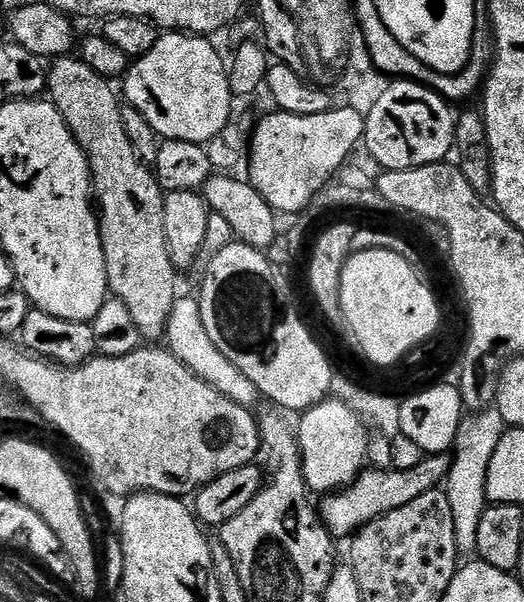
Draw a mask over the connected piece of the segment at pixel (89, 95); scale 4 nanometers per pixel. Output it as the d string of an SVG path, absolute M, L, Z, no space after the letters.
M70 54L50 63L47 85L51 102L65 118L90 162L99 233L105 250L108 291L125 302L142 339L162 341L179 294L179 272L169 257L165 239L164 190L154 171L140 160L129 142L121 100L109 80L97 74L82 58Z

